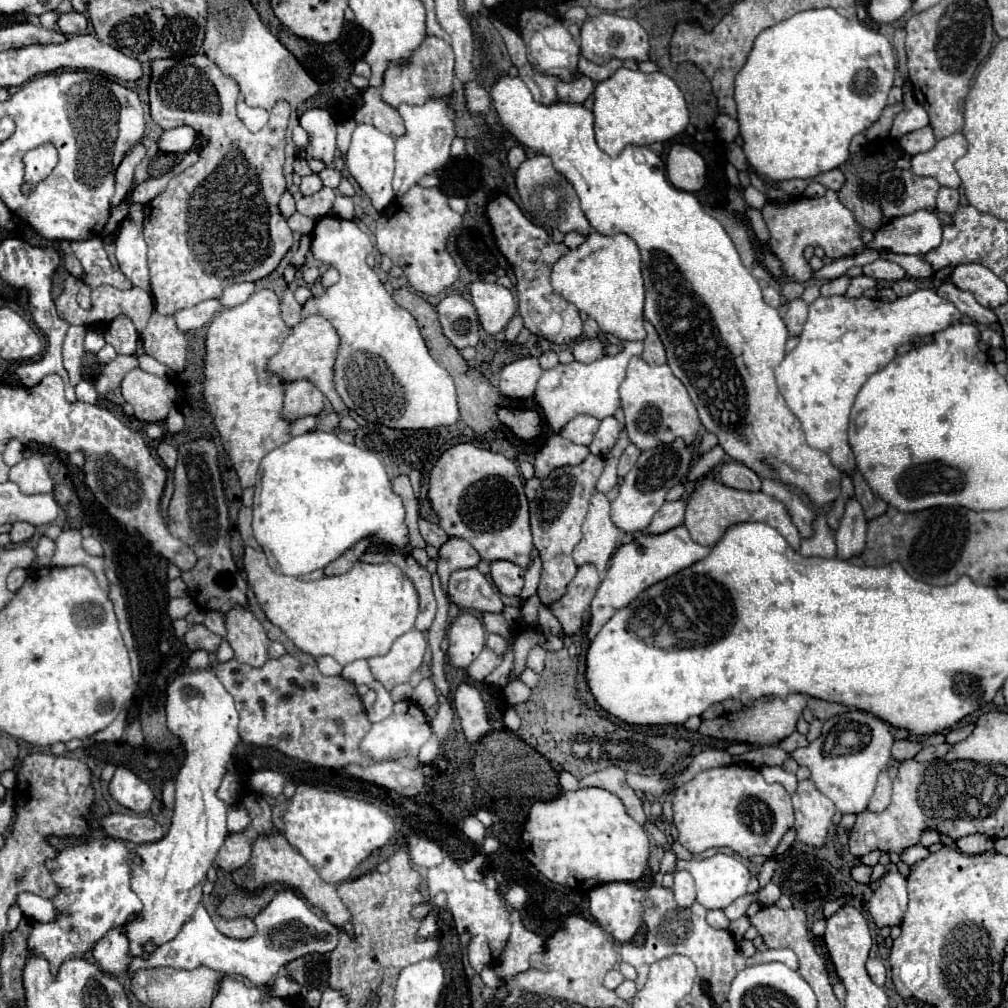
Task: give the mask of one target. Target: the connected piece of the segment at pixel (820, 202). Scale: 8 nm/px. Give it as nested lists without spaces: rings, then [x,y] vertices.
[[[828,190],[822,198],[796,198],[786,204],[766,202],[762,216],[770,232],[770,240],[764,244],[764,248],[780,258],[786,278],[804,280],[804,268],[808,266],[802,252],[806,246],[822,246],[828,258],[842,258],[846,254],[858,254],[864,250],[864,242],[860,240],[862,228],[856,224],[852,212],[838,202],[834,190]]]

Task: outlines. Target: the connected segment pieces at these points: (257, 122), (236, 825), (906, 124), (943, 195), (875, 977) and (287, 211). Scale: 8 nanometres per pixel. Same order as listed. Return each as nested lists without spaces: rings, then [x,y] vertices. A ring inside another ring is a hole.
[[[240,100],[240,104],[238,104],[238,116],[240,116],[240,120],[242,120],[250,130],[260,130],[260,128],[268,122],[268,112],[266,112],[266,110],[250,108],[250,106],[246,106],[244,100]]]
[[[230,806],[228,812],[228,832],[240,832],[250,824],[250,818],[246,810],[240,810],[238,806]]]
[[[908,80],[904,82],[902,92],[904,92],[904,108],[894,118],[894,126],[890,130],[890,136],[894,136],[894,138],[900,138],[914,130],[920,130],[928,124],[928,112],[912,98],[912,84]]]
[[[940,188],[936,210],[952,216],[956,212],[956,208],[958,208],[958,190],[954,190],[954,188]]]
[[[870,958],[870,960],[866,962],[866,970],[868,970],[872,982],[876,982],[878,986],[884,986],[884,980],[886,980],[886,966],[884,966],[880,960]]]
[[[288,190],[280,198],[280,212],[282,212],[284,218],[290,218],[296,212],[296,200],[294,200],[294,196]]]

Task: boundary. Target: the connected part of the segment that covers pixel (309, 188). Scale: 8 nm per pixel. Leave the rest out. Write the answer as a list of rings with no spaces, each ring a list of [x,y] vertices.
[[[314,172],[314,174],[308,174],[302,178],[302,184],[300,184],[300,192],[306,196],[306,194],[314,194],[322,188],[322,180],[320,176]]]

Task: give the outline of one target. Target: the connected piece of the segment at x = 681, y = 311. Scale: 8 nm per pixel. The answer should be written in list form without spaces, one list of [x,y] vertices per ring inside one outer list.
[[[510,76],[500,78],[492,86],[492,100],[502,124],[520,144],[552,158],[556,170],[574,186],[582,210],[596,232],[606,236],[624,232],[638,244],[646,288],[644,316],[658,330],[666,348],[668,366],[686,386],[704,428],[718,436],[726,454],[752,468],[760,478],[798,486],[816,506],[834,502],[840,492],[840,470],[826,452],[806,444],[800,420],[788,410],[774,378],[774,366],[784,358],[788,330],[778,310],[762,300],[758,280],[742,266],[730,236],[718,222],[720,208],[702,205],[693,193],[674,188],[668,182],[664,162],[646,146],[626,146],[616,158],[602,152],[594,140],[594,116],[582,104],[536,104],[526,84]]]

